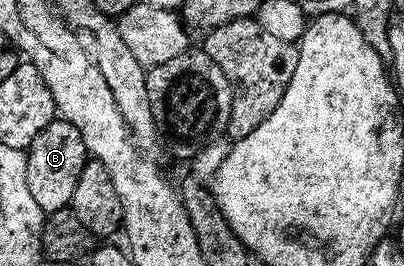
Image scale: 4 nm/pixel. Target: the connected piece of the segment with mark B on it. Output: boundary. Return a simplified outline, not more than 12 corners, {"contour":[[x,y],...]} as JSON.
{"contour":[[73,124],[33,140],[30,192],[45,215],[66,210],[89,160]]}

